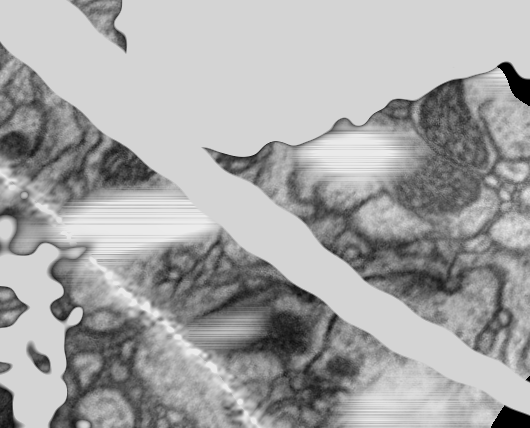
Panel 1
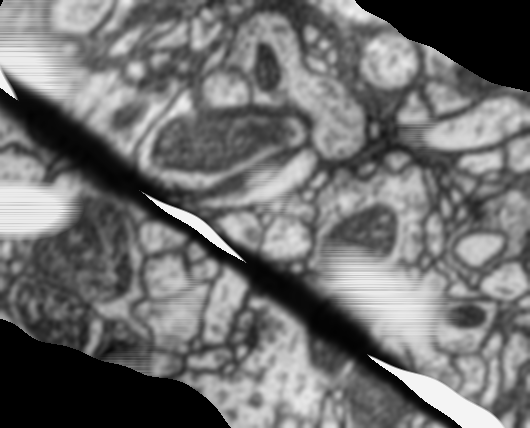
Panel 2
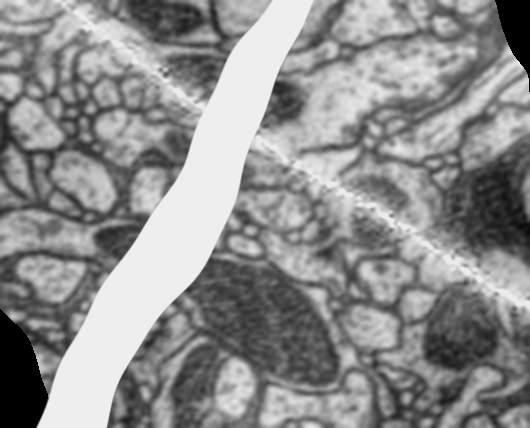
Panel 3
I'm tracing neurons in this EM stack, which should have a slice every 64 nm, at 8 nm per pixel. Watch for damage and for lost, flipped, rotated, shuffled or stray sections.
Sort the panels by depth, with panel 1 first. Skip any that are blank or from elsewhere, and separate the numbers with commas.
1, 2, 3

